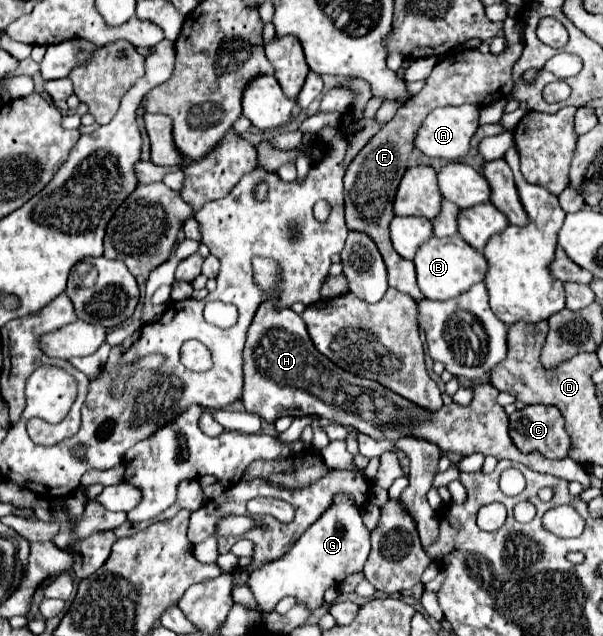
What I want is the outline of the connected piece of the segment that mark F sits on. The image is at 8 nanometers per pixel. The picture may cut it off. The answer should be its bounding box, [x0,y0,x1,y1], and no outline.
[345,17,523,299]

